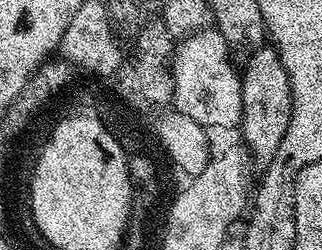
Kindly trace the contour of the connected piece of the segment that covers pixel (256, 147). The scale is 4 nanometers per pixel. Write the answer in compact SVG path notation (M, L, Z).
M260 46L250 53L247 65L242 65L241 100L243 102L243 140L251 159L256 165L266 166L277 154L277 146L281 146L281 138L285 138L285 130L289 130L291 117L291 83L289 74L281 62L279 52L274 46Z

